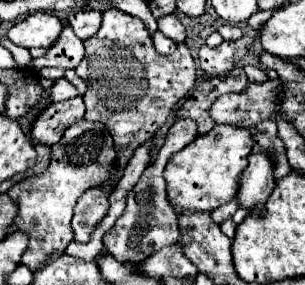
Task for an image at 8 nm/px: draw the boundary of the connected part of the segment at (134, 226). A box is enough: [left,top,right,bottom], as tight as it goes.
[103,120,197,262]

